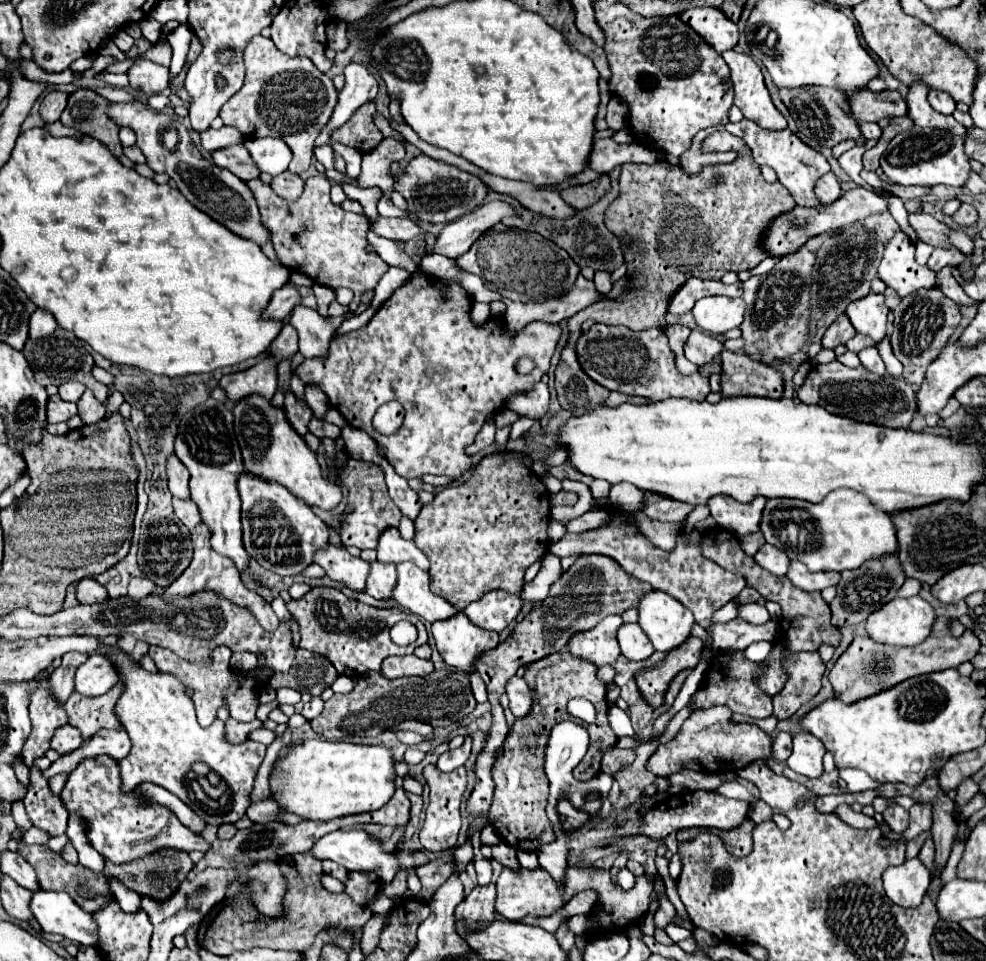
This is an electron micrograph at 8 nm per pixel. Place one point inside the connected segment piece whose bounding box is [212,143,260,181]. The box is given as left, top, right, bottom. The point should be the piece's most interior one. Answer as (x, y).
(236, 159)

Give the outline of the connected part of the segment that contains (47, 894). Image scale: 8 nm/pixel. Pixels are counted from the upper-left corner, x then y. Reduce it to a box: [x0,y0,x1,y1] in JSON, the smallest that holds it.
[30,889,96,945]

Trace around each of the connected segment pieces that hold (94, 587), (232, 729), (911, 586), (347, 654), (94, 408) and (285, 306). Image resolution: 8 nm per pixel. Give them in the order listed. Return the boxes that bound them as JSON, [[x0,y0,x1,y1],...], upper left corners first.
[[76,577,110,605],[226,719,262,743],[897,580,921,598],[288,587,428,677],[78,391,106,425],[262,287,300,321]]

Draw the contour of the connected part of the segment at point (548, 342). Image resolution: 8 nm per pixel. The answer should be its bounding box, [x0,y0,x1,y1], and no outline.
[296,275,560,481]

